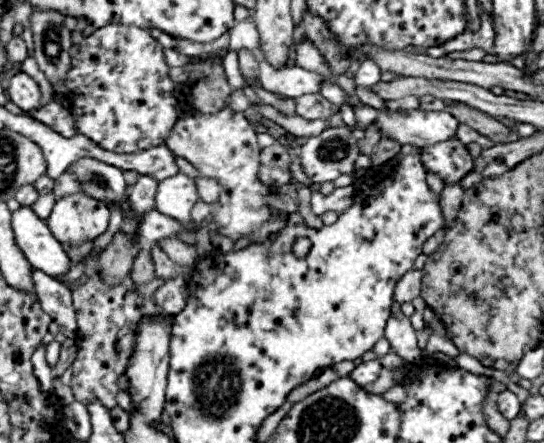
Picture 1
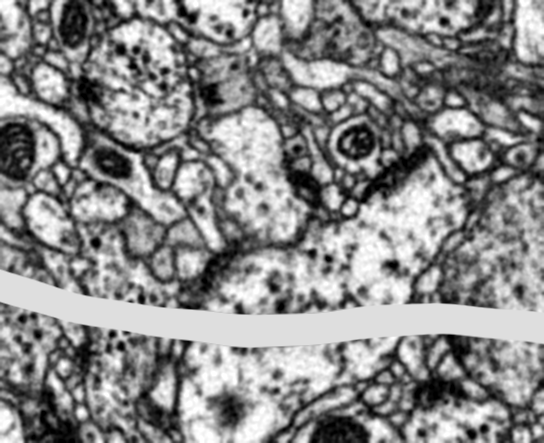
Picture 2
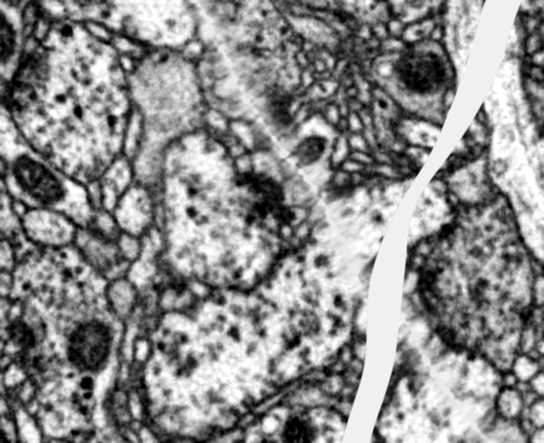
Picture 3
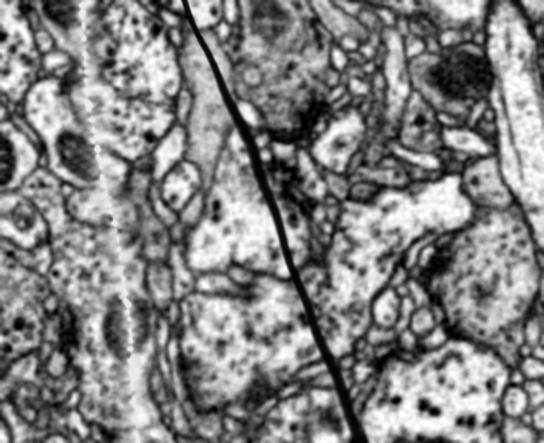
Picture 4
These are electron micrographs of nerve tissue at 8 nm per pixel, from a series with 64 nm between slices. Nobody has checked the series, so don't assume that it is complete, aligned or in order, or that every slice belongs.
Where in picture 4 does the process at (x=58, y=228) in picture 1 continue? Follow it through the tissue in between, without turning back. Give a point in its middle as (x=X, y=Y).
(x=91, y=207)

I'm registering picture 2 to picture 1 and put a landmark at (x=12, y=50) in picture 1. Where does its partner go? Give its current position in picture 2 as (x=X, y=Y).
(x=34, y=36)

